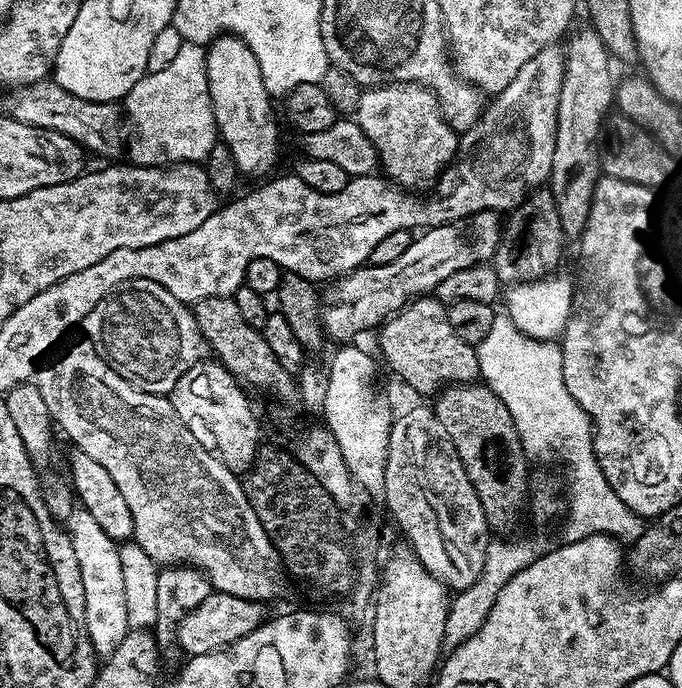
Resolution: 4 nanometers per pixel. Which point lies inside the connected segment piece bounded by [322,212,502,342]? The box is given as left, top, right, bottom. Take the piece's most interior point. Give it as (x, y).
(366, 297)

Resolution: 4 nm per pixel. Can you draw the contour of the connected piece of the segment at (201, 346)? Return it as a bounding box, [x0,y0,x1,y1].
[82,280,206,396]

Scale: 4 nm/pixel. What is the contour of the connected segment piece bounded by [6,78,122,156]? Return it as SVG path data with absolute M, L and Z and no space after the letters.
M52 78L25 84L13 96L16 97L9 102L6 112L18 122L26 122L30 126L66 134L66 138L77 140L89 153L97 152L100 156L116 156L122 152L122 144L120 148L122 108L119 103L110 100L94 102L86 98L78 98L70 94L70 90L62 90L62 86L58 86Z

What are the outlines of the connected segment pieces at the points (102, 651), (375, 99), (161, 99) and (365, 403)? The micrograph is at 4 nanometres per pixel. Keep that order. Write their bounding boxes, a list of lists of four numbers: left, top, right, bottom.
[[70,507,129,658],[354,82,458,190],[122,43,218,166],[322,346,394,493]]

